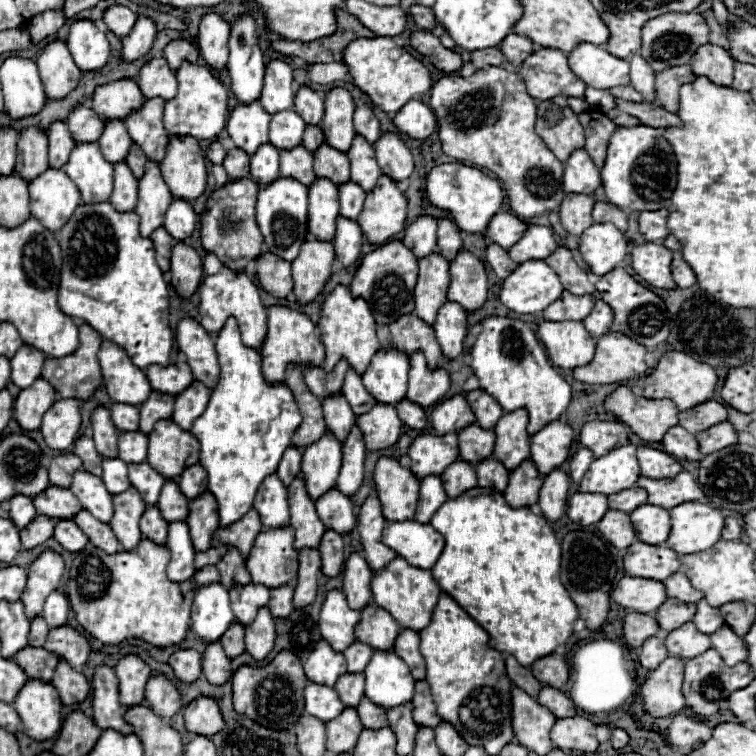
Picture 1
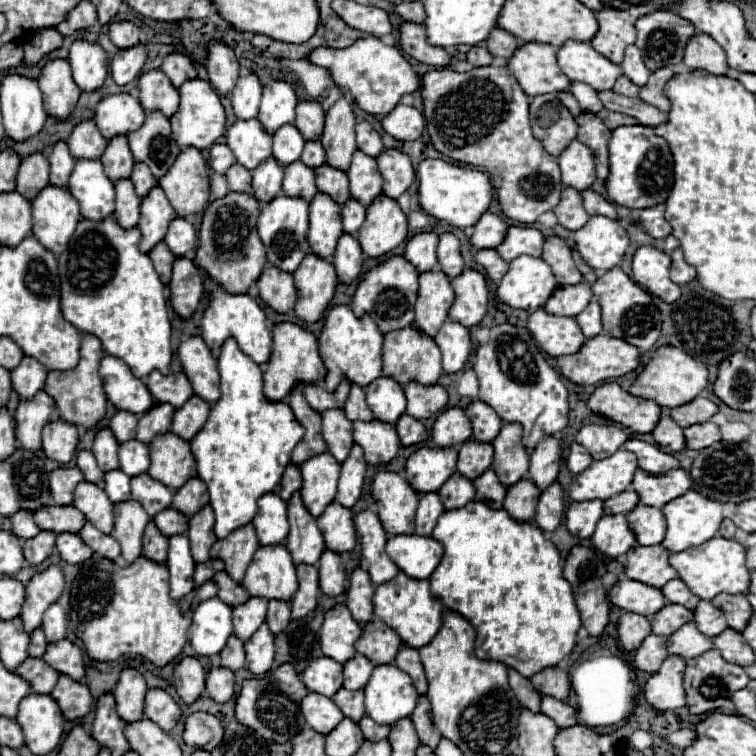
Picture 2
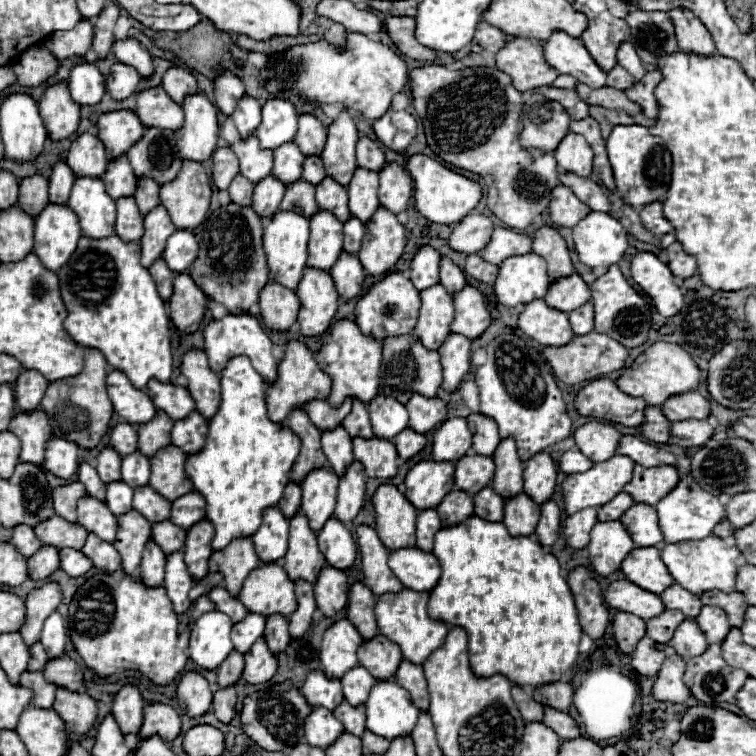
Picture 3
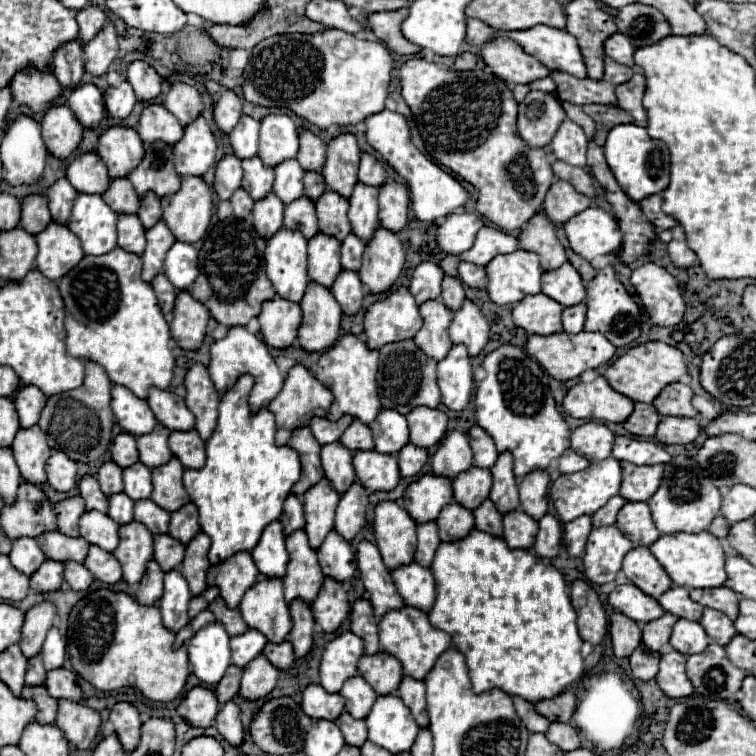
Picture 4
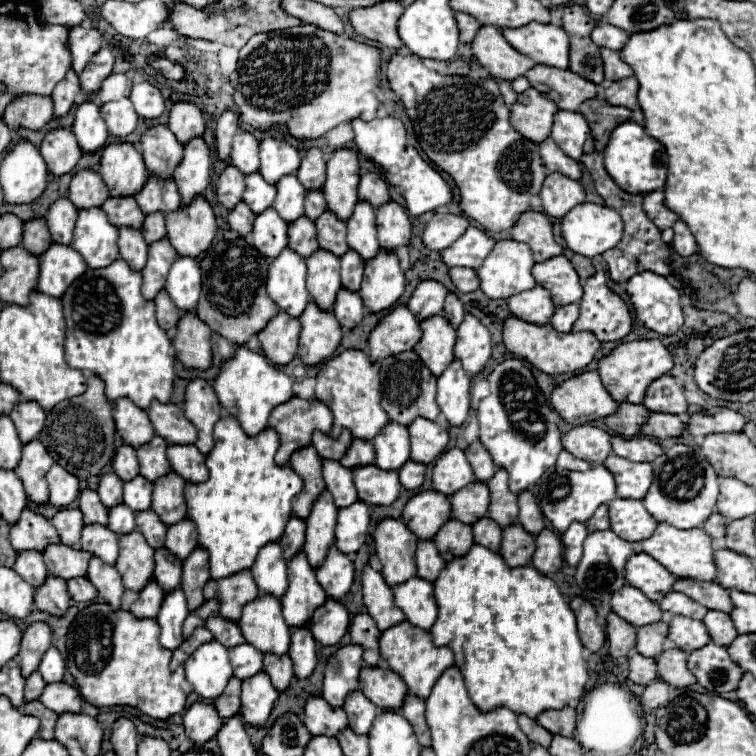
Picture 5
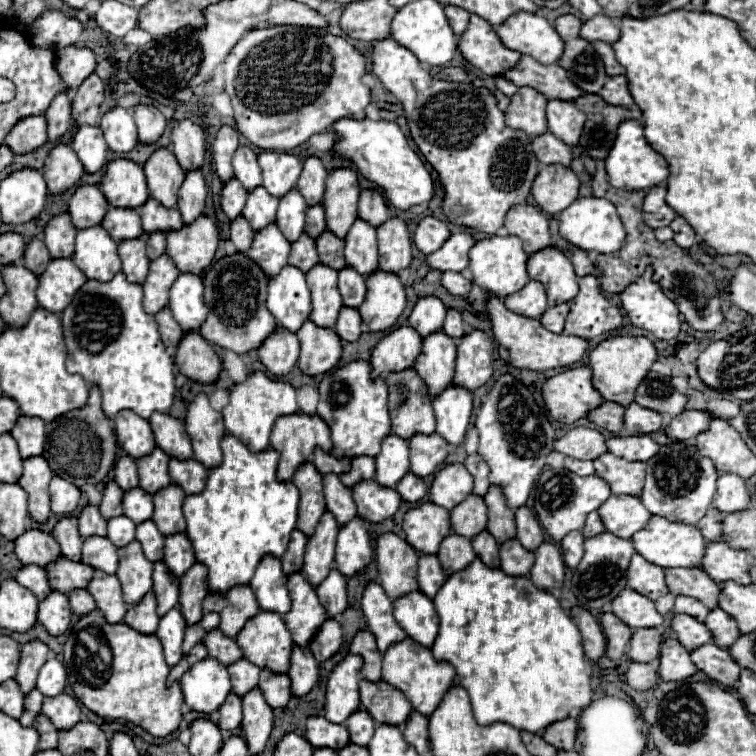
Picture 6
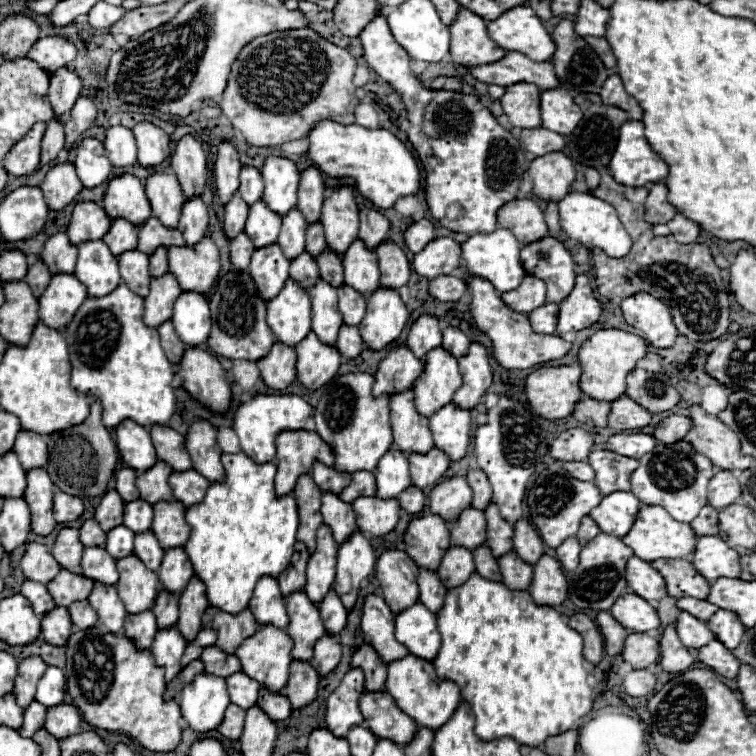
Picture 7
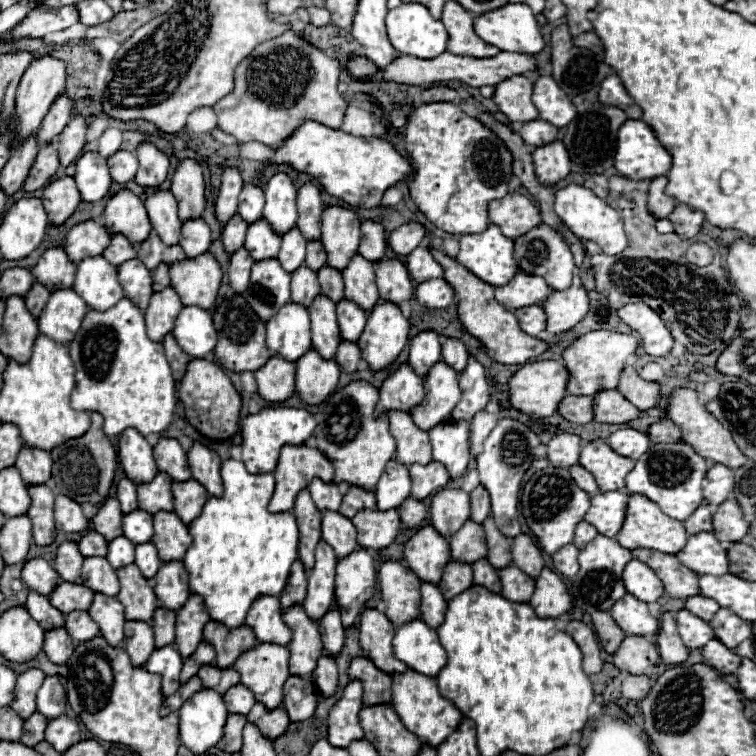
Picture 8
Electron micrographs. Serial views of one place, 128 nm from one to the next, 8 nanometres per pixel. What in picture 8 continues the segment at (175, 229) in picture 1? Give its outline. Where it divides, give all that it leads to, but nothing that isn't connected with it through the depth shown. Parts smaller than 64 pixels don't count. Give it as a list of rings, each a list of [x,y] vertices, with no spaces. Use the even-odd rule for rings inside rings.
[[[184,306],[180,310],[172,334],[178,346],[184,348],[190,358],[204,358],[216,346],[216,330],[212,326],[212,316],[210,312],[196,306]]]

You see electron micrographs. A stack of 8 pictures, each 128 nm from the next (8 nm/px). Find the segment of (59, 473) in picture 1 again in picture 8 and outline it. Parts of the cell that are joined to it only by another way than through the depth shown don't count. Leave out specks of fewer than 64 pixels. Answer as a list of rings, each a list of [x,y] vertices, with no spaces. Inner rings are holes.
[[[64,540],[58,546],[56,558],[54,558],[54,568],[60,574],[60,580],[80,584],[82,582],[82,576],[80,576],[82,562],[84,562],[84,556],[80,554],[78,544],[74,540]]]

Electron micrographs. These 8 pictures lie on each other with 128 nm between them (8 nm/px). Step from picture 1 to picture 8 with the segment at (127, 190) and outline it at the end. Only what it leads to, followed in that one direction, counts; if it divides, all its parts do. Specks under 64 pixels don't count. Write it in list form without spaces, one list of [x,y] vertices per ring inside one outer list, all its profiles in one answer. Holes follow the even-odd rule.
[[[132,258],[118,266],[118,280],[124,292],[140,310],[148,308],[152,296],[152,274],[140,258]]]

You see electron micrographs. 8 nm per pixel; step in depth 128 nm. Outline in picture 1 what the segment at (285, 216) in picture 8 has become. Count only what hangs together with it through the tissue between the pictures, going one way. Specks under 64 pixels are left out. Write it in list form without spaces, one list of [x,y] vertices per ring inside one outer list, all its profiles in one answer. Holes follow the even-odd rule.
[[[270,60],[266,64],[266,78],[260,94],[260,102],[266,112],[276,114],[294,106],[294,94],[298,84],[292,76],[292,66],[284,60]]]

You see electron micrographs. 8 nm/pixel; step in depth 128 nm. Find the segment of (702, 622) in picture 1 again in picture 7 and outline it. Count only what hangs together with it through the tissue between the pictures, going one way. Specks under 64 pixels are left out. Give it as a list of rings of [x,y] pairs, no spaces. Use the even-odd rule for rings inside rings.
[[[718,610],[706,624],[714,632],[716,640],[720,640],[726,648],[732,650],[742,642],[742,634],[746,632],[746,626],[730,610]]]

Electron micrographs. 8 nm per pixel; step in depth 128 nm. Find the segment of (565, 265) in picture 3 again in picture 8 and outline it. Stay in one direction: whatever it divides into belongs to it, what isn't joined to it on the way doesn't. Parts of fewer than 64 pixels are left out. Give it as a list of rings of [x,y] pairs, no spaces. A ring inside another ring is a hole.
[[[510,192],[500,200],[492,200],[488,206],[488,216],[490,222],[512,240],[542,224],[540,210],[518,192]]]

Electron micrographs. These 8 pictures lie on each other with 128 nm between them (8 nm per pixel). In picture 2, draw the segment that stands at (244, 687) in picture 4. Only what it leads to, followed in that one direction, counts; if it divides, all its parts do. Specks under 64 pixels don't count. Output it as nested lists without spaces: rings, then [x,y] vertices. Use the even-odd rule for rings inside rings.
[[[264,622],[252,640],[246,640],[246,668],[254,674],[264,674],[274,662],[274,634]]]

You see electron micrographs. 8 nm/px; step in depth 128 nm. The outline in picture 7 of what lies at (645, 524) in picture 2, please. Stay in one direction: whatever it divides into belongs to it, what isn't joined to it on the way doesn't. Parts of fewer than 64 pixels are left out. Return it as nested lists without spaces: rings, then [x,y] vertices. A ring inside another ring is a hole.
[[[612,492],[590,512],[590,518],[600,526],[604,534],[626,536],[636,522],[640,500],[632,492]]]

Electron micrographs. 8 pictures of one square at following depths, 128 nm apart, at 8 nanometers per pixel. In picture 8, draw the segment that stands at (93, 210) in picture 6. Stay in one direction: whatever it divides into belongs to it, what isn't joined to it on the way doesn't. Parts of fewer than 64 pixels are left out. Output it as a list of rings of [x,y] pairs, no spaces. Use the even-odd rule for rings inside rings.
[[[84,220],[76,224],[64,242],[64,250],[72,262],[80,262],[86,256],[98,256],[110,242],[110,234],[106,226],[98,224],[96,220]]]

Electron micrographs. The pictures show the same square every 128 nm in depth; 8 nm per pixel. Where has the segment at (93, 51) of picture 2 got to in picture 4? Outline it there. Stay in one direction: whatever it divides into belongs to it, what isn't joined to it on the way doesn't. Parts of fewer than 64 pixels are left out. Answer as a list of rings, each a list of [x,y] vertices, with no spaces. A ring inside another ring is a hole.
[[[80,82],[76,88],[72,88],[68,106],[76,114],[82,128],[96,128],[104,114],[104,98],[92,82]]]

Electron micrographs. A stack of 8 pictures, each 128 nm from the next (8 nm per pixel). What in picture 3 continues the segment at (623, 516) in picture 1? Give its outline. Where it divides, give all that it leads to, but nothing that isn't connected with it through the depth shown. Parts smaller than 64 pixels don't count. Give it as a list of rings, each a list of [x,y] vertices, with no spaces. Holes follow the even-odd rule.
[[[612,520],[608,524],[598,522],[596,528],[592,528],[588,544],[590,568],[602,576],[608,576],[620,568],[620,562],[632,548],[632,538],[620,520]]]

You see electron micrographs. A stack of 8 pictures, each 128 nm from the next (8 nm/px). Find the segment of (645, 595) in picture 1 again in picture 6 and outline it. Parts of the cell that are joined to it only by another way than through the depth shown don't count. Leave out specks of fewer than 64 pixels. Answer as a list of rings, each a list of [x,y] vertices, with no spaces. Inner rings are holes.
[[[628,588],[612,600],[612,614],[624,620],[630,628],[654,628],[662,624],[662,616],[658,614],[654,602]]]

